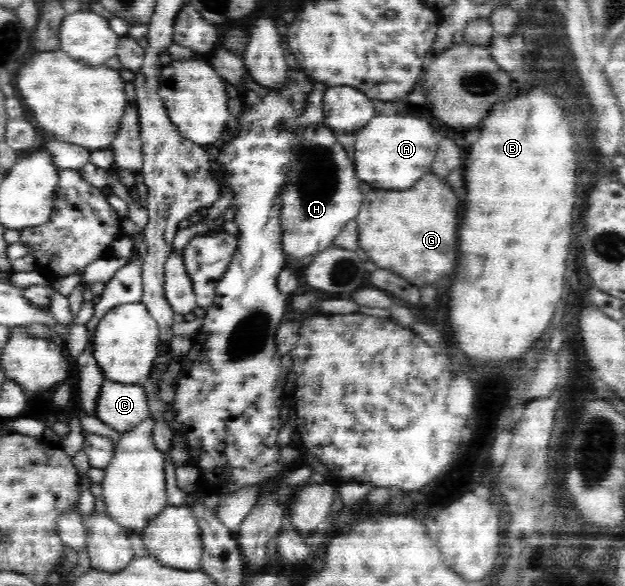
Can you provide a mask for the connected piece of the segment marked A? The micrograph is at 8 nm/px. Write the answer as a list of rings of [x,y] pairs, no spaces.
[[[378,115],[355,134],[354,169],[356,177],[378,189],[412,188],[426,173],[436,157],[436,141],[432,125],[416,115]]]

